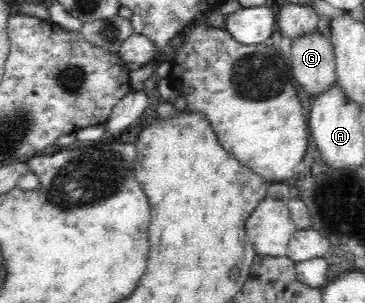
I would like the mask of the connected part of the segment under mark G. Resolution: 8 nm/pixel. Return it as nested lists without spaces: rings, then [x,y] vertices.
[[[309,32],[302,36],[297,36],[291,40],[290,45],[291,56],[288,61],[289,68],[293,80],[297,84],[303,86],[304,92],[311,98],[319,96],[321,92],[325,92],[329,86],[336,82],[336,64],[333,45],[330,43],[329,38],[324,37],[321,33]]]

